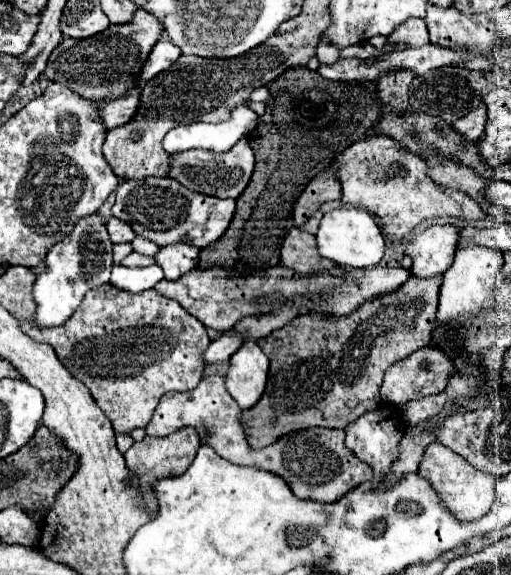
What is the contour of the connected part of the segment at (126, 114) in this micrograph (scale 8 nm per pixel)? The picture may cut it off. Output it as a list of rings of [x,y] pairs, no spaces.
[[[132,91],[130,95],[122,97],[122,99],[102,103],[98,107],[98,117],[100,117],[102,125],[106,129],[114,129],[114,127],[120,127],[120,125],[128,123],[130,117],[134,115],[136,107],[138,107],[138,99],[140,99],[140,93]]]

